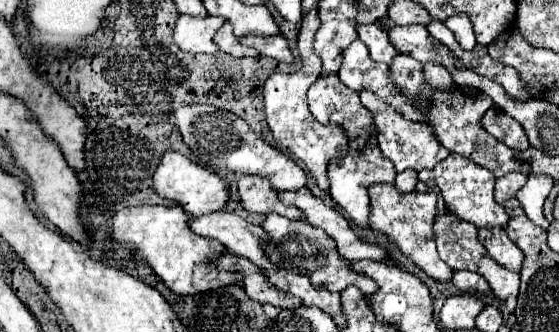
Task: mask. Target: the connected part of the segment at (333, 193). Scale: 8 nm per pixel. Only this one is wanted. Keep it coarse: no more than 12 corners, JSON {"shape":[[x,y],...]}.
{"shape":[[338,75],[308,89],[320,123],[350,139],[328,165],[330,197],[368,229],[370,183],[392,183],[372,115]]}

